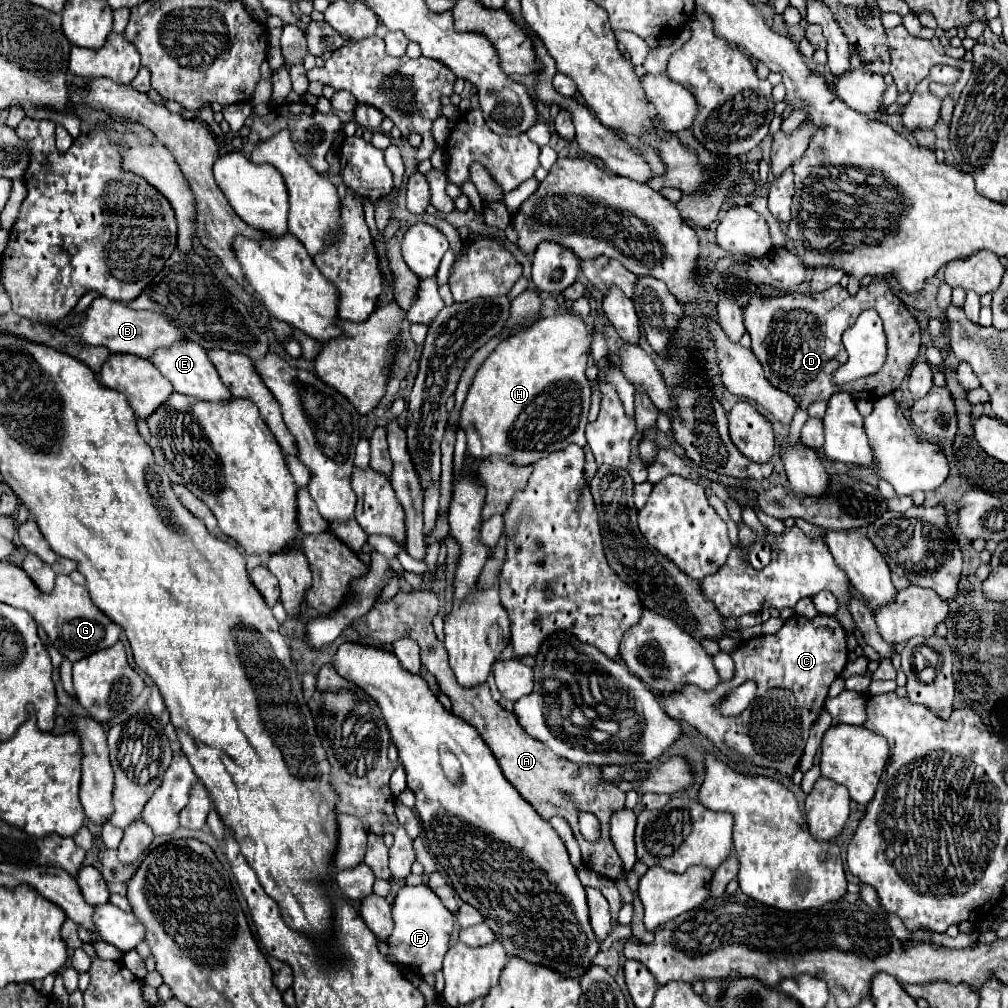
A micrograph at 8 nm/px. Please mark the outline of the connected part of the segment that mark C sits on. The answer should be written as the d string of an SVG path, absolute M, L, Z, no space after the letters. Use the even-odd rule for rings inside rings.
M796 614L772 636L762 634L752 640L742 640L732 652L732 660L734 676L730 680L720 680L720 686L714 688L716 696L708 696L708 692L698 686L684 684L680 690L668 694L660 692L662 708L668 716L684 720L708 736L728 758L732 758L730 752L738 752L756 766L778 764L778 772L790 778L804 752L810 726L824 708L828 688L846 666L846 632L834 616L818 614L816 618L806 618ZM744 680L754 680L758 684L754 704L750 704L742 716L718 716L716 702Z

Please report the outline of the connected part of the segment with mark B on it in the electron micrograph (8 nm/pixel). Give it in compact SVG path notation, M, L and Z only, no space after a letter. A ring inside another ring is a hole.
M94 298L86 312L80 316L80 322L66 326L68 336L76 336L92 346L106 346L110 352L126 352L142 358L150 358L156 348L164 348L182 338L178 328L174 328L168 320L162 320L158 312L148 310L132 310L122 302L114 302L108 298Z

